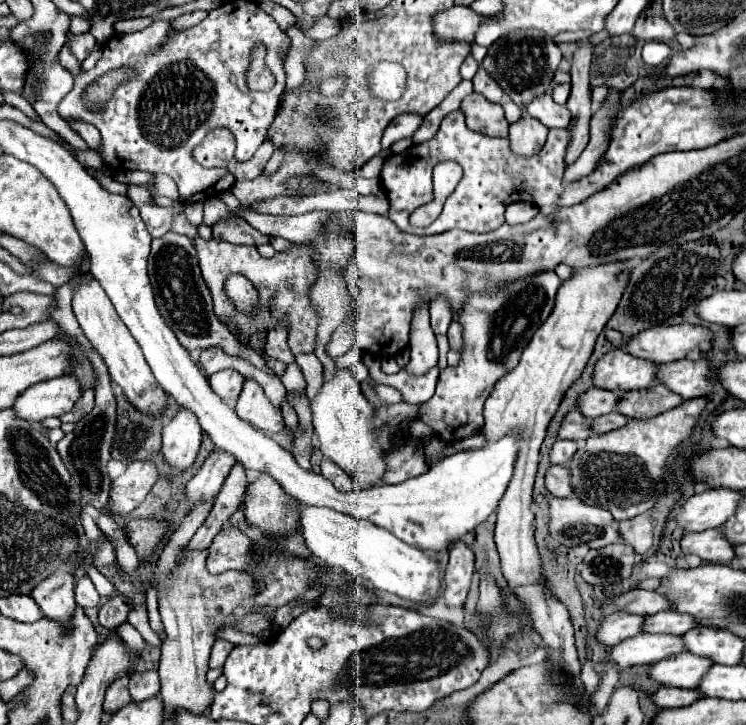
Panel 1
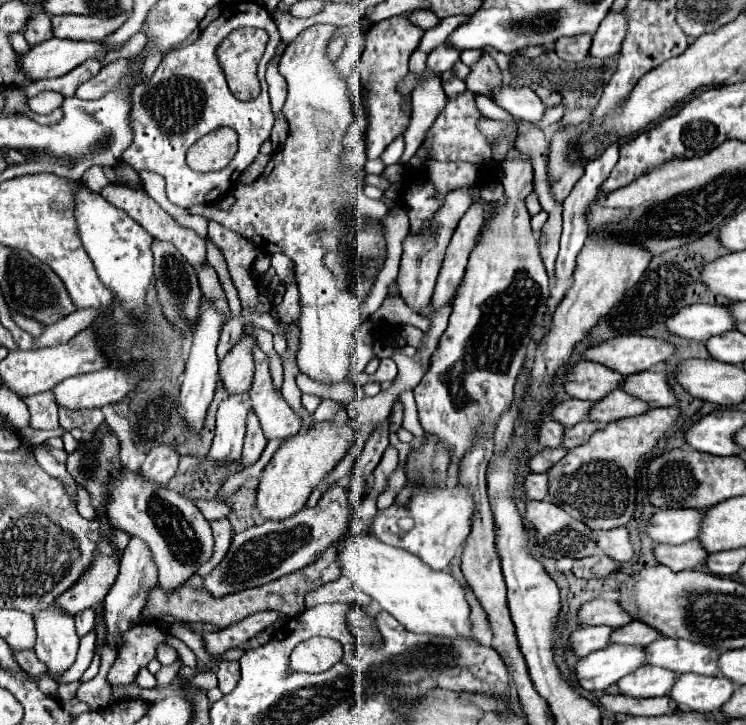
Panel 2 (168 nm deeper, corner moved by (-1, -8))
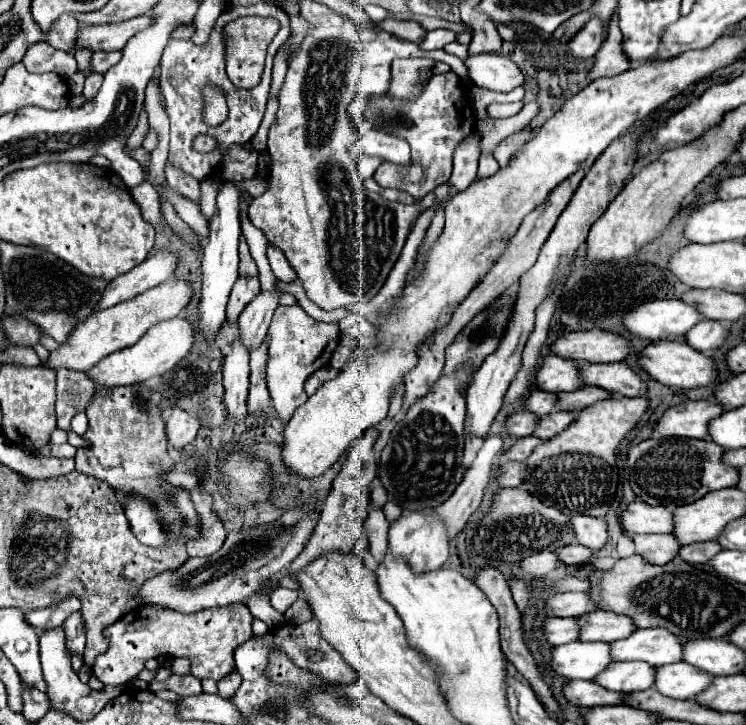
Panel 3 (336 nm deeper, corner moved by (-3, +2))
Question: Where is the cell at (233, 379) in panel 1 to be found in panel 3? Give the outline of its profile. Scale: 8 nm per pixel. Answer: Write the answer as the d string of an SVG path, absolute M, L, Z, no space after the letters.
M278 288L274 290L274 294L260 292L260 296L242 310L238 318L238 328L240 328L240 340L248 352L256 350L264 342L272 314L278 306L278 294L280 294Z

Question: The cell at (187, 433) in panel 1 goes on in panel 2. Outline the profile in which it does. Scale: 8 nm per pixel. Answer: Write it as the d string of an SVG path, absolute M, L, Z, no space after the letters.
M202 296L200 316L198 316L194 328L192 328L192 350L190 350L190 356L188 356L188 362L186 362L186 372L184 372L184 380L182 380L182 392L180 392L182 416L194 432L202 430L206 410L208 410L208 406L212 402L212 396L214 396L214 390L216 390L216 382L218 382L216 344L218 344L224 320L226 318L216 310L212 300L208 296Z

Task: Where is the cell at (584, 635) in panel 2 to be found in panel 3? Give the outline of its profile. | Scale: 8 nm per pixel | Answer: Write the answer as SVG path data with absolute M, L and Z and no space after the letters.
M550 618L544 622L544 632L552 646L568 644L580 638L580 626L576 618Z

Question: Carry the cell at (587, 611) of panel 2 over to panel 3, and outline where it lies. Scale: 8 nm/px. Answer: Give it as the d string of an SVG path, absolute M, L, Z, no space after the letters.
M564 592L564 594L554 594L548 604L546 604L546 612L552 616L572 616L572 618L580 618L584 614L590 614L598 610L596 602L590 598L588 592Z

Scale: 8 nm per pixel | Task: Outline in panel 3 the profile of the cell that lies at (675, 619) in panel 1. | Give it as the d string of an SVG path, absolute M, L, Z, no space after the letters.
M604 610L586 614L586 618L578 618L578 622L582 642L616 642L620 638L628 638L636 630L632 618Z

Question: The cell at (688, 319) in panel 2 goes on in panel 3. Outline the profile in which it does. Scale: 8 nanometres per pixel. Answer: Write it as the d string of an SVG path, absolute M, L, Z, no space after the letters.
M656 300L630 310L624 316L624 326L640 338L676 340L702 320L704 316L694 304L682 300Z

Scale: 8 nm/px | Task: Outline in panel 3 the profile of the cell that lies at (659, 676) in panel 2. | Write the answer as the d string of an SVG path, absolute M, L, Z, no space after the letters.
M612 662L596 682L614 692L640 692L654 684L656 668L648 662Z

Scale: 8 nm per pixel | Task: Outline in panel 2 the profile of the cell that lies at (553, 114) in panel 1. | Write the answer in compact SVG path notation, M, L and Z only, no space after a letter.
M504 84L498 90L498 96L490 96L500 108L510 112L514 118L522 118L526 122L536 122L544 116L544 104L534 94L532 88L514 88L510 84Z

